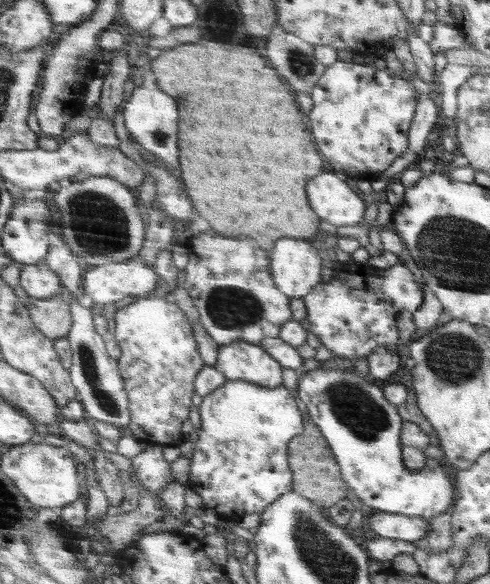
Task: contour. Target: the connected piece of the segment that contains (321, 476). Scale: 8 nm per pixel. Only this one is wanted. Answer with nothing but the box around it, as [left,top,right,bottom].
[288,420,347,509]

